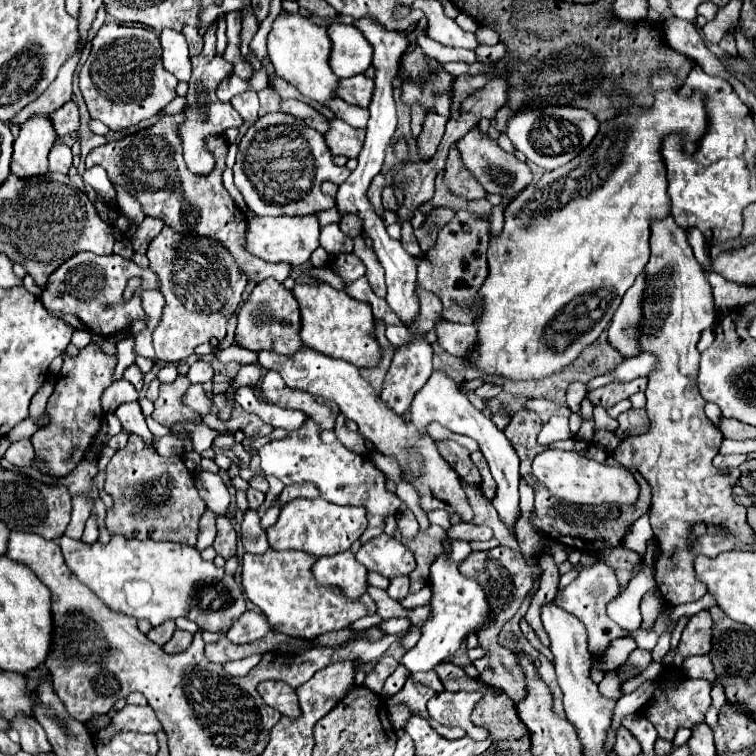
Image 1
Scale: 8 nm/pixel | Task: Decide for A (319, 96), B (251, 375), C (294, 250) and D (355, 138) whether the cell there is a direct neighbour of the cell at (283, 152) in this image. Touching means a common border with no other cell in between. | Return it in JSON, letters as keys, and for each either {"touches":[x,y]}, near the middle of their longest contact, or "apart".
{"A":"apart","B":"apart","C":{"touches":[300,216]},"D":{"touches":[327,146]}}

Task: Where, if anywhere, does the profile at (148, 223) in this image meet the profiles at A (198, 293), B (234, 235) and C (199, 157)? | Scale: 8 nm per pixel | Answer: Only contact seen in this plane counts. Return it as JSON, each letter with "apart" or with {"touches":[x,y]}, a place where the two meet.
{"A":{"touches":[153,238]},"B":{"touches":[157,217]},"C":"apart"}

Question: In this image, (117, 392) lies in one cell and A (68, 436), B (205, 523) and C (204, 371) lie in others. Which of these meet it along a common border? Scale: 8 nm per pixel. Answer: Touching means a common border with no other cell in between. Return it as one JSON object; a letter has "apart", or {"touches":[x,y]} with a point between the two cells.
{"A":{"touches":[102,395]},"B":"apart","C":"apart"}

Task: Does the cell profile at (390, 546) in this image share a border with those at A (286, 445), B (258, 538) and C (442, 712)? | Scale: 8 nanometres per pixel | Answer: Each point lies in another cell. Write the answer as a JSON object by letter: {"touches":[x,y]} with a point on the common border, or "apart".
{"A":{"touches":[371,538]},"B":"apart","C":"apart"}

